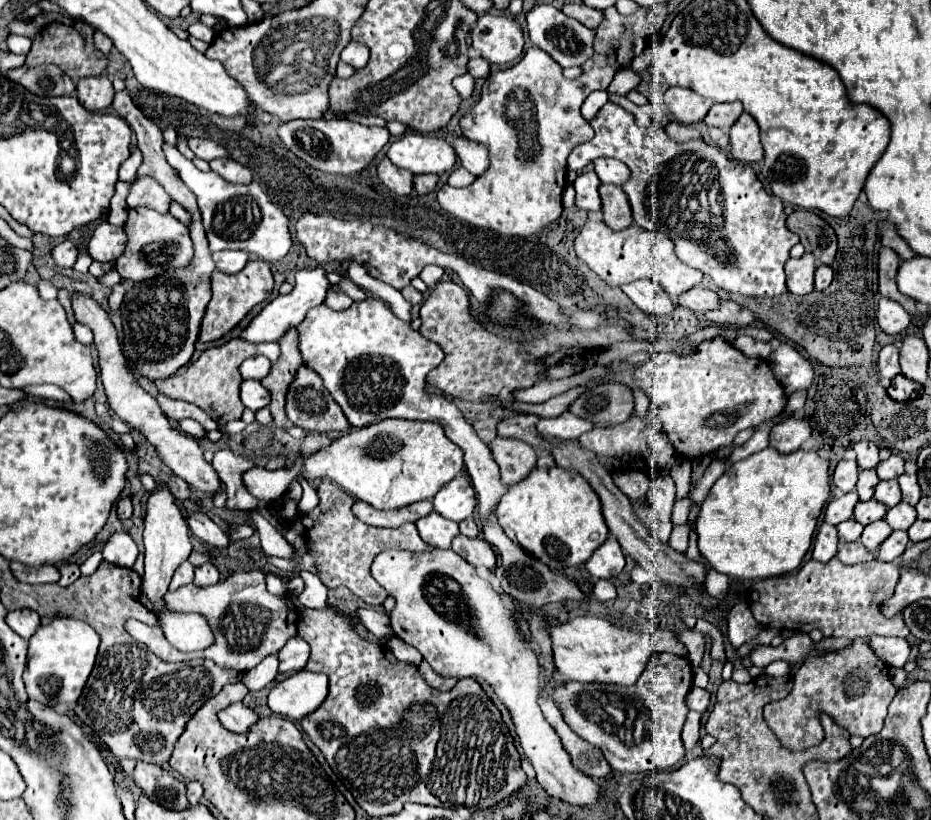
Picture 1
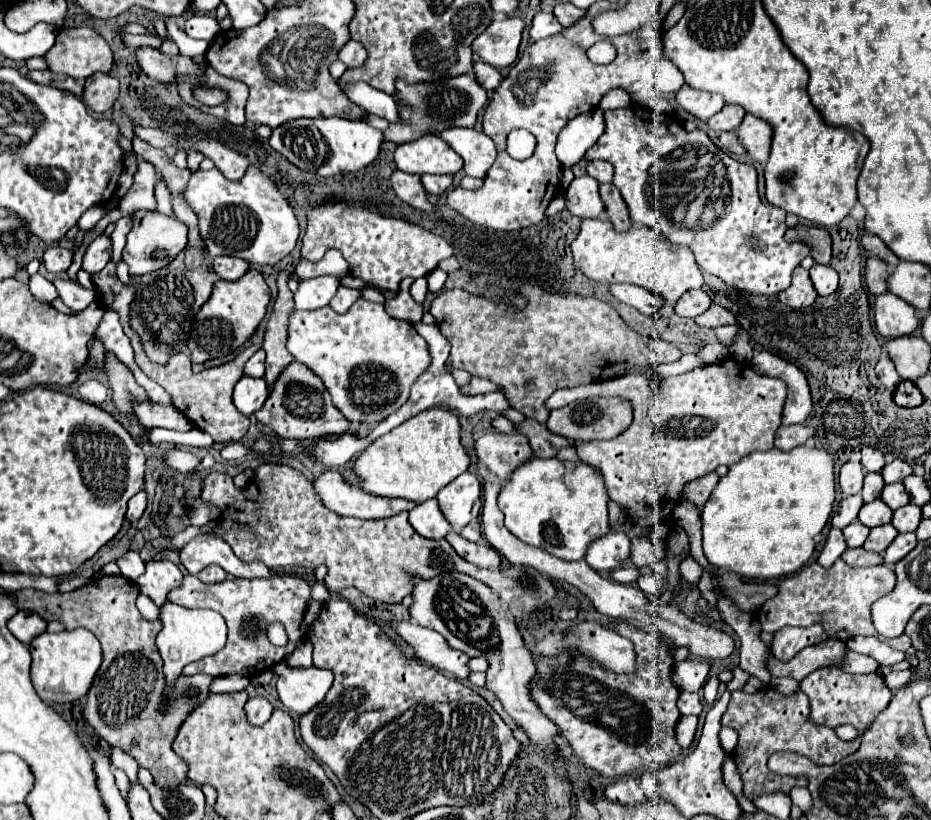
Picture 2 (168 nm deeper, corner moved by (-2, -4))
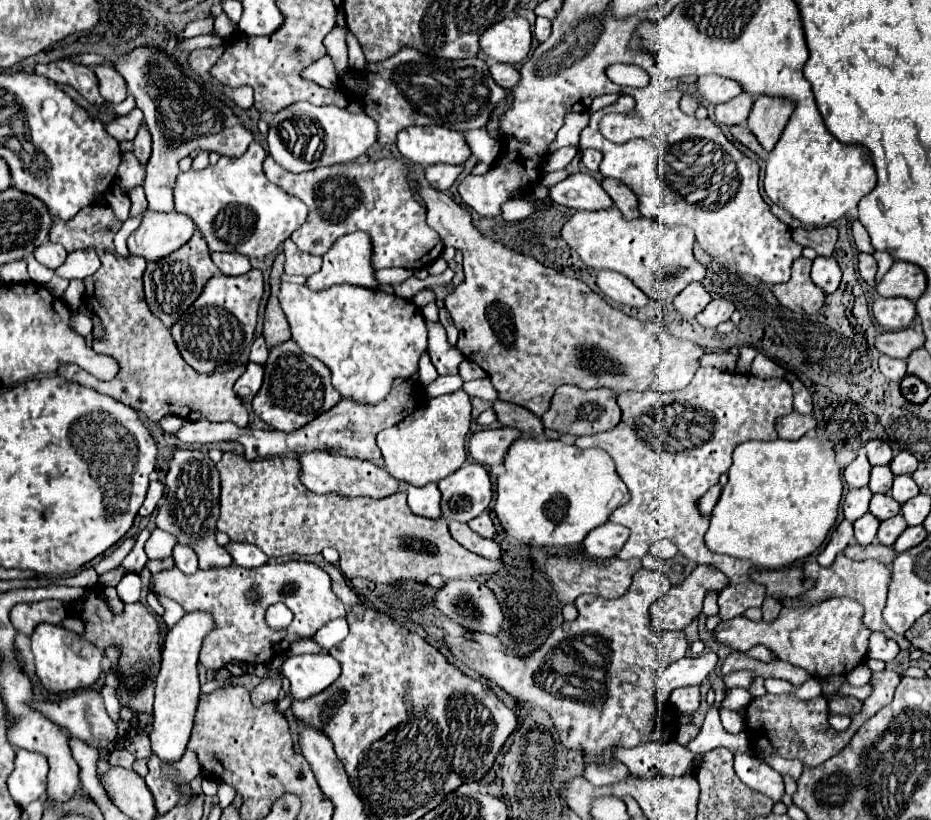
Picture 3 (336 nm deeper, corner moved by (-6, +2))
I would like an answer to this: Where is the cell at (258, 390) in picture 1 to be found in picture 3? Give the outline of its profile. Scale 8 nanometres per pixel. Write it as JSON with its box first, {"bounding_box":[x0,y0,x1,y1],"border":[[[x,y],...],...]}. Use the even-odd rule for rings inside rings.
{"bounding_box":[235,362,263,402],"border":[[[249,362],[241,378],[235,382],[235,392],[243,402],[251,402],[263,382],[263,366]]]}

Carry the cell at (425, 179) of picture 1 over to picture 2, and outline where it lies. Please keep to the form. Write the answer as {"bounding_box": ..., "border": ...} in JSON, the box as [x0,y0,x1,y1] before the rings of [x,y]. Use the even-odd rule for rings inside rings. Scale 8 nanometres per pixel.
{"bounding_box":[421,174,453,196],"border":[[[423,174],[421,180],[423,180],[423,186],[425,186],[427,194],[437,194],[437,196],[443,194],[453,182],[451,176],[433,176],[433,174]]]}

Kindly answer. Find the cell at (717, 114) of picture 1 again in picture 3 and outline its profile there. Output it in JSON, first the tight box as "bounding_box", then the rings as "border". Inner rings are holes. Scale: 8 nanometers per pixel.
{"bounding_box":[715,92,755,126],"border":[[[743,92],[725,104],[717,104],[715,106],[715,118],[719,124],[725,124],[725,126],[743,124],[751,112],[753,102],[755,102],[755,98],[747,92]]]}

